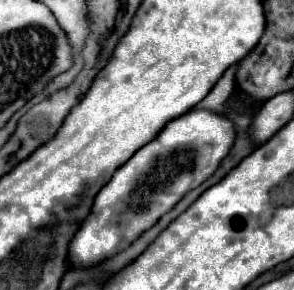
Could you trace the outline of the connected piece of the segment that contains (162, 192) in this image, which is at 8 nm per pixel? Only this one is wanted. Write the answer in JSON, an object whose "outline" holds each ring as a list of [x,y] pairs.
{"outline":[[[190,110],[168,122],[160,134],[122,164],[98,192],[90,216],[70,242],[70,264],[92,266],[124,250],[144,230],[154,226],[188,190],[200,186],[218,168],[234,144],[232,122],[208,110]]]}

